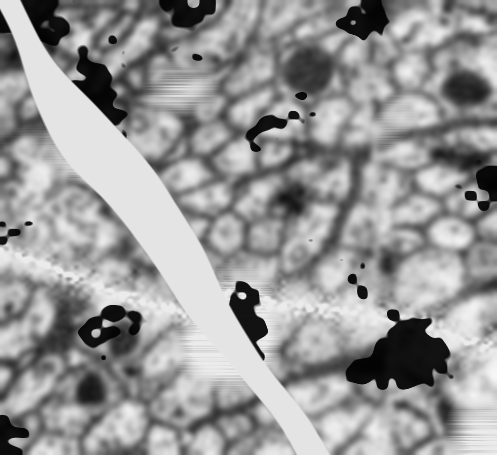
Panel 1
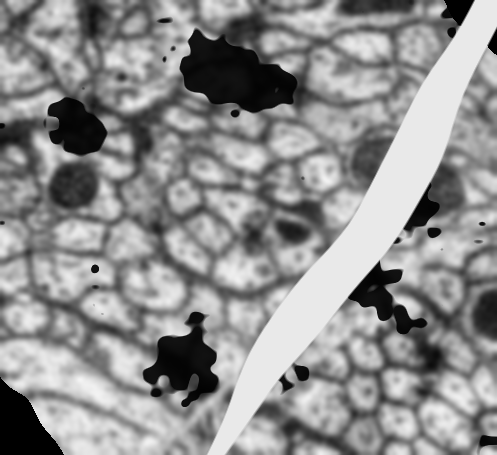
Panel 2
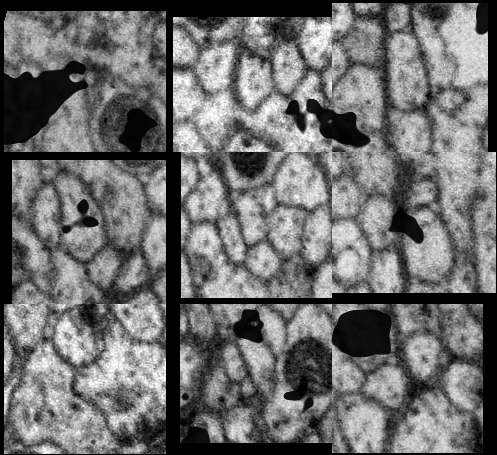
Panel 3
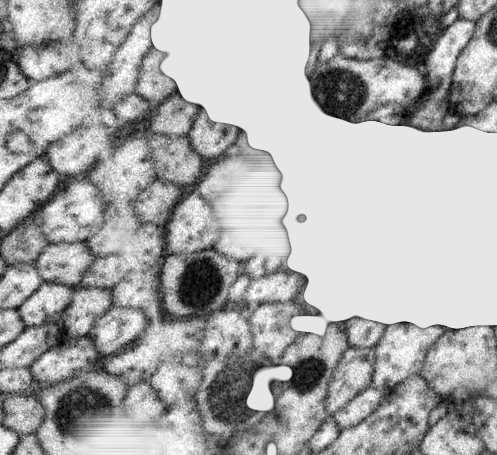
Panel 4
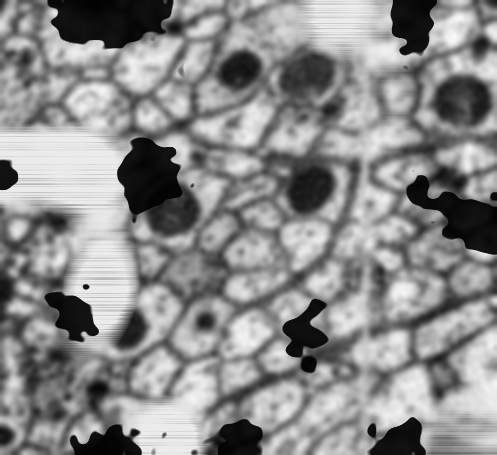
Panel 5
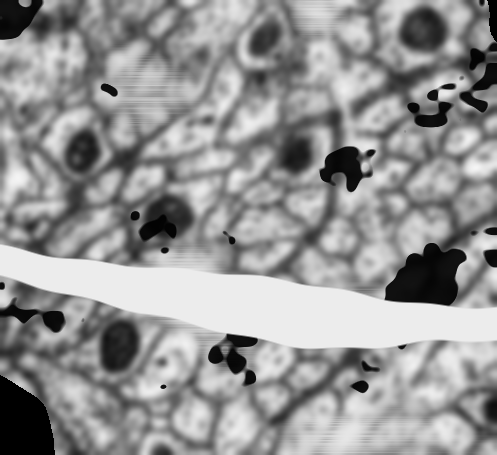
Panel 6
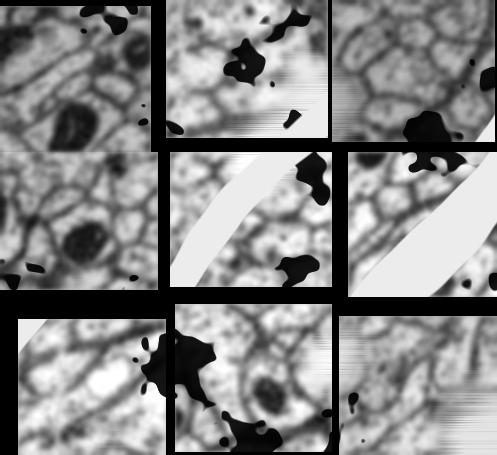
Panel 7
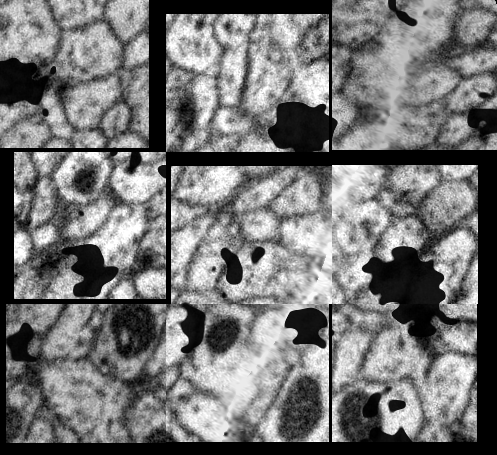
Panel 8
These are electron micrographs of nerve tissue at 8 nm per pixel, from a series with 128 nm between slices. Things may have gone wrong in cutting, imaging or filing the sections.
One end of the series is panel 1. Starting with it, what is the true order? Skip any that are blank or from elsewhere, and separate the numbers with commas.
1, 2, 3, 4, 5, 6, 7, 8

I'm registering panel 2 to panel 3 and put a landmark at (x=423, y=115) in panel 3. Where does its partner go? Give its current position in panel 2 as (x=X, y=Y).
(x=275, y=453)

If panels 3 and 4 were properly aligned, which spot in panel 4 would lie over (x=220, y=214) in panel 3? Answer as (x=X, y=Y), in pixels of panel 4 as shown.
(x=269, y=267)

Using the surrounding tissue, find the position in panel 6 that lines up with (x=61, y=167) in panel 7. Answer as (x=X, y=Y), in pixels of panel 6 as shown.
(x=40, y=71)

